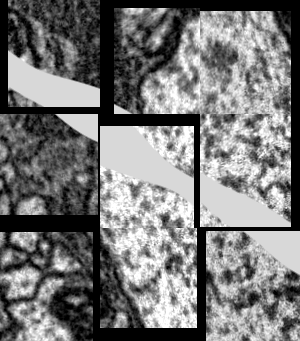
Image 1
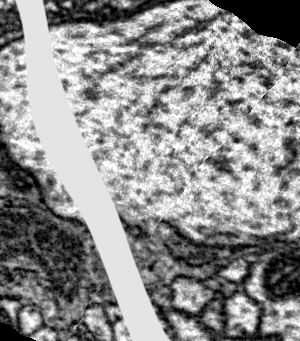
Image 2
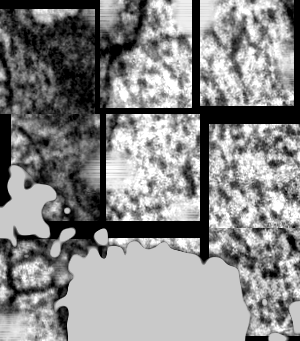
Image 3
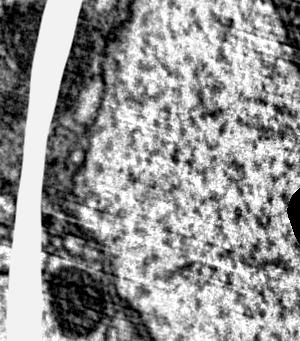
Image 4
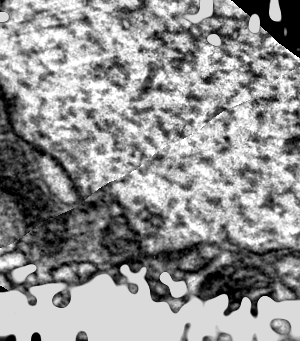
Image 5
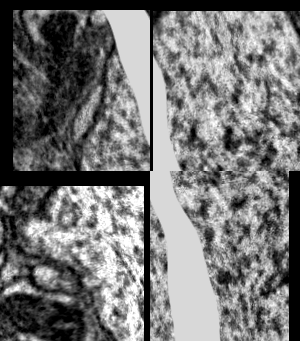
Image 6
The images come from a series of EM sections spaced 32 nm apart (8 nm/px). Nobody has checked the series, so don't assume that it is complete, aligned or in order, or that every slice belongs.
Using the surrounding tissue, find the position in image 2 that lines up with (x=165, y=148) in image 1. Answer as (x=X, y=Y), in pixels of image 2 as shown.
(x=149, y=171)

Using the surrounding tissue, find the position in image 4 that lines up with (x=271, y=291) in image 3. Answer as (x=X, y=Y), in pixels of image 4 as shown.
(x=251, y=284)

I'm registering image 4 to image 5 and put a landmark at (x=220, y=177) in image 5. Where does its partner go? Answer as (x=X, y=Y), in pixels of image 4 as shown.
(x=167, y=220)

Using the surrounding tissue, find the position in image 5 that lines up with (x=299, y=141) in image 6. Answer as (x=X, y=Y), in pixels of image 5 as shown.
(x=178, y=31)

